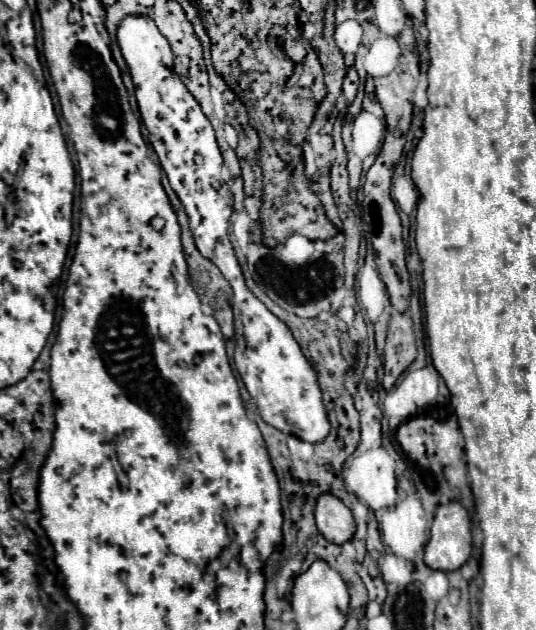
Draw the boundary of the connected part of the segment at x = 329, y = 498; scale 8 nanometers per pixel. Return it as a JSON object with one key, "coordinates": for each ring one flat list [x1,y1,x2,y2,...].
{"coordinates":[[324,494,316,502,316,526,320,534,332,544,344,544,352,540,356,524,350,508,344,506,336,496]]}

